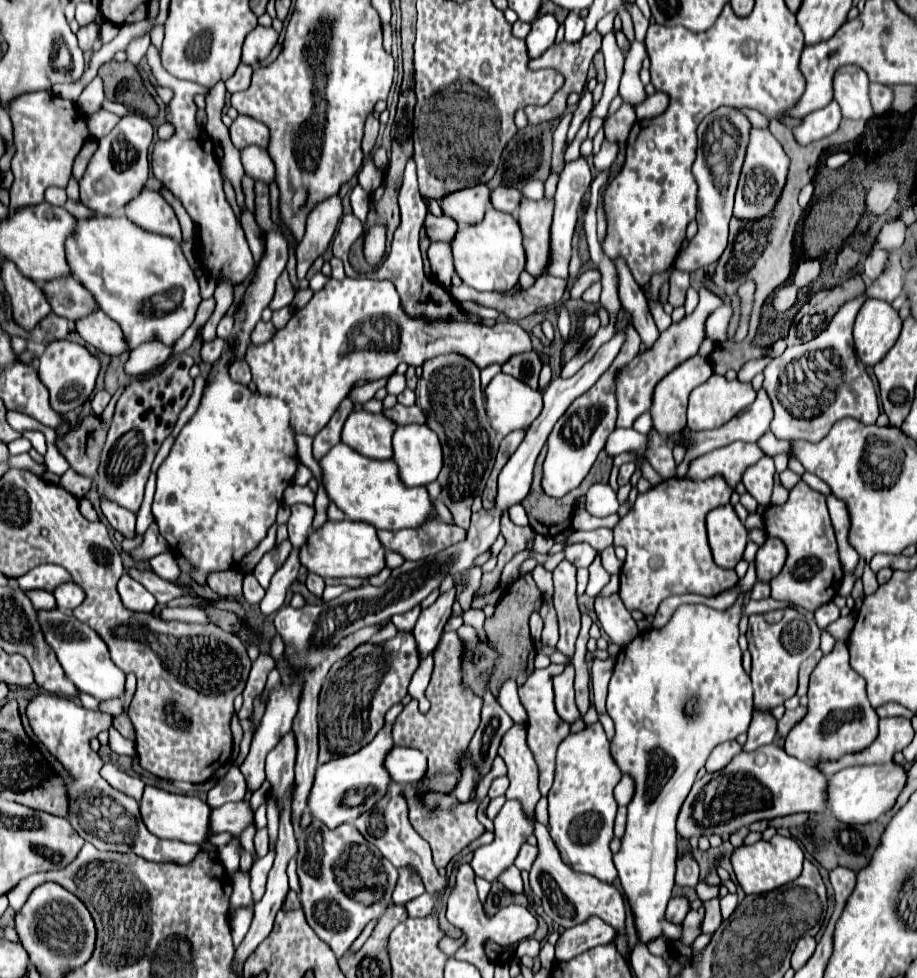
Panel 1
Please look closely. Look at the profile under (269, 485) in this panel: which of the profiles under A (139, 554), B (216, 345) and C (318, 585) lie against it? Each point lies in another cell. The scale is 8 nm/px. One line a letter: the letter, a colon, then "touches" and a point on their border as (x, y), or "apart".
A: touches (161, 535)
B: touches (220, 355)
C: apart

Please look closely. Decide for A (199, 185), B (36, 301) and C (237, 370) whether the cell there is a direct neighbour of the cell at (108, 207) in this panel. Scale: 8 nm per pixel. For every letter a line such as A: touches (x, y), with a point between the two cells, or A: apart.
A: touches (149, 165)
B: apart
C: apart

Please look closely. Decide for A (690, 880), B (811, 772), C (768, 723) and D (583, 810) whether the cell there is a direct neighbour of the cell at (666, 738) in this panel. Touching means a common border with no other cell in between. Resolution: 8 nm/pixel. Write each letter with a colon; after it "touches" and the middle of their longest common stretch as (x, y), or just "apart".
A: touches (675, 869)
B: touches (680, 807)
C: touches (751, 720)
D: touches (613, 758)

